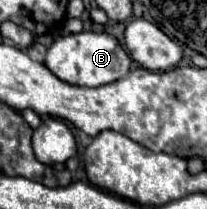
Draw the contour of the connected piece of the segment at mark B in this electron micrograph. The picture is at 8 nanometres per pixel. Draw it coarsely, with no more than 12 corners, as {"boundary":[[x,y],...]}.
{"boundary":[[110,33],[56,37],[44,65],[62,81],[100,87],[132,59]]}

